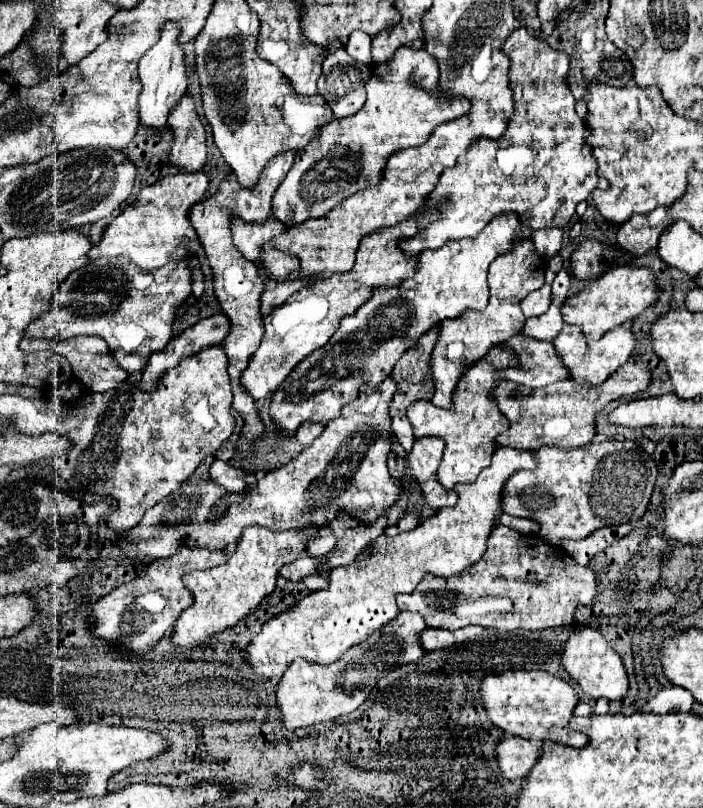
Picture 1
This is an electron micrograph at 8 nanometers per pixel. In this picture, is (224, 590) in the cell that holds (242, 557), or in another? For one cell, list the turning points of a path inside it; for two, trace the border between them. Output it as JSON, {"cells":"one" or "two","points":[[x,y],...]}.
{"cells":"one","points":[[231,578]]}

